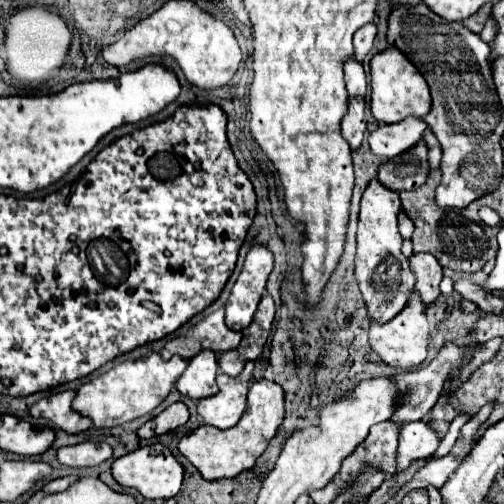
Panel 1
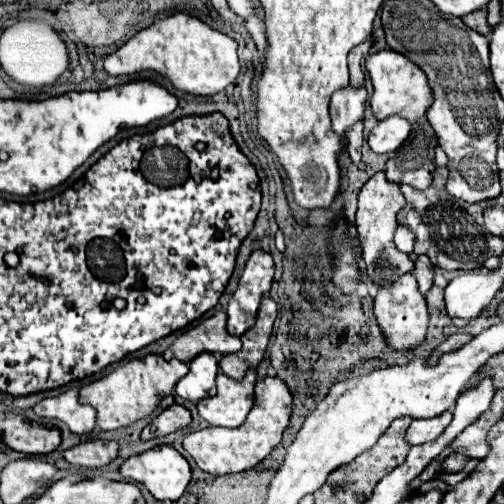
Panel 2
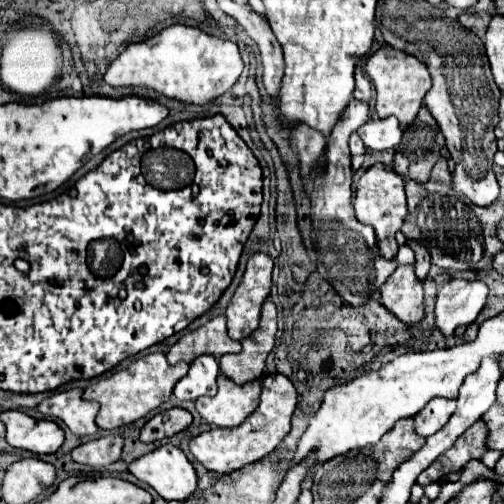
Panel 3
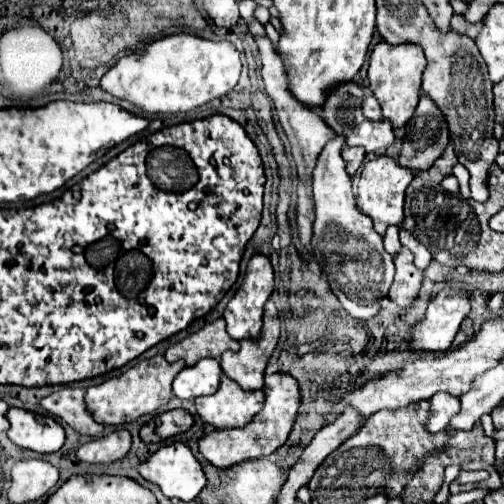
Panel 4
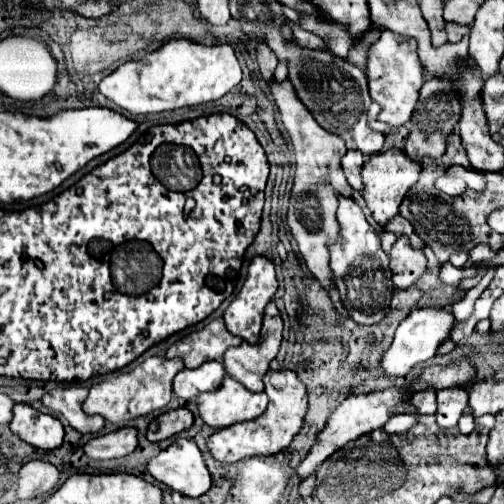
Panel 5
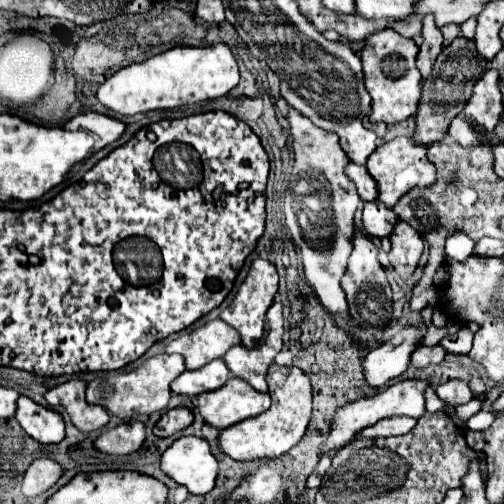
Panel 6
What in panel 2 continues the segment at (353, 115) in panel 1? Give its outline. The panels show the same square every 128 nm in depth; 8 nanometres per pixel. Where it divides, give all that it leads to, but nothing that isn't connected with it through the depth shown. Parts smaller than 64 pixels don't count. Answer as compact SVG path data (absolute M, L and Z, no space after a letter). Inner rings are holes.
M356 122L352 128L346 130L346 138L348 138L348 154L350 154L350 160L354 164L360 162L360 156L362 156L362 142L364 142L364 136L362 136L362 122Z

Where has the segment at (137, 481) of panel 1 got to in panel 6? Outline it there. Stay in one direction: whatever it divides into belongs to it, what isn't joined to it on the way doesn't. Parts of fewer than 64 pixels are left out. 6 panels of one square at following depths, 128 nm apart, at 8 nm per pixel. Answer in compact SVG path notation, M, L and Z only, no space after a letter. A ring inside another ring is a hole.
M184 436L162 454L160 468L192 494L206 494L214 488L218 460L204 438Z

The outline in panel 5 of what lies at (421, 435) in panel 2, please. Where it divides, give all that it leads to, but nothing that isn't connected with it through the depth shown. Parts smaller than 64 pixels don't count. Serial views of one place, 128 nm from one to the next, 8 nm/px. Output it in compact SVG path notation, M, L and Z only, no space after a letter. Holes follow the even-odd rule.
M442 388L436 392L438 412L436 420L440 428L456 426L462 410L468 404L468 392L464 388Z

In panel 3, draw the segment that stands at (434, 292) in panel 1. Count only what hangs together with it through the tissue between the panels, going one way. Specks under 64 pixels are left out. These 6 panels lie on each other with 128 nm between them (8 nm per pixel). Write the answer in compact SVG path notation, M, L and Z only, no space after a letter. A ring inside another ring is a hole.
M408 240L406 246L412 248L412 252L414 252L414 256L416 256L416 264L414 264L414 266L416 266L416 276L418 276L420 280L424 280L424 278L428 276L428 270L430 270L430 256L428 256L426 248L420 246L420 244L414 242L414 240Z

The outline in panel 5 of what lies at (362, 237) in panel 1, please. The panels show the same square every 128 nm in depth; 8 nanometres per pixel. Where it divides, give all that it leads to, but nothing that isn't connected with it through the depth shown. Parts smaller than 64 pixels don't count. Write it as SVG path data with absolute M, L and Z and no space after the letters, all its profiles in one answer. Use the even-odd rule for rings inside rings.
M390 148L386 152L376 152L362 168L362 180L364 180L364 190L362 196L366 200L368 210L372 212L374 220L384 226L390 218L398 214L398 206L406 192L418 182L422 172L422 164L418 160L412 160L410 156L404 156L404 150L400 148Z

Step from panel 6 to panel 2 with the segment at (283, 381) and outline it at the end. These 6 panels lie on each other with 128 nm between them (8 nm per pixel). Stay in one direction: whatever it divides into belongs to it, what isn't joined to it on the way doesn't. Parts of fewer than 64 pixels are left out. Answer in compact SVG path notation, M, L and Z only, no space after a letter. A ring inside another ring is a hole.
M264 378L256 384L254 406L238 428L204 428L200 432L188 434L184 438L184 450L194 458L198 468L214 476L224 476L230 472L242 472L254 468L262 462L282 440L284 430L288 428L292 412L292 394L280 378Z

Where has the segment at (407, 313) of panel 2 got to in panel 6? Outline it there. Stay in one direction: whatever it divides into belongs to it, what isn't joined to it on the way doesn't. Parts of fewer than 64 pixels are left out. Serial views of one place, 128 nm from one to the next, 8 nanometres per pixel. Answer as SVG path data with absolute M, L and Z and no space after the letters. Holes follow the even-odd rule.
M400 220L392 230L390 242L392 242L392 250L388 252L390 264L402 278L408 278L418 266L418 260L422 256L424 250L422 236L410 224L404 224Z

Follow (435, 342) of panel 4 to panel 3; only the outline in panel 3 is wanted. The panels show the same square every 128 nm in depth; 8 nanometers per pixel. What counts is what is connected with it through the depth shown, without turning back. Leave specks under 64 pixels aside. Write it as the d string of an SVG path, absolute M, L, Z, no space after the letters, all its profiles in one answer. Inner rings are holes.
M450 280L436 296L434 326L444 338L452 338L458 326L472 324L484 308L488 288L484 282L474 280Z

